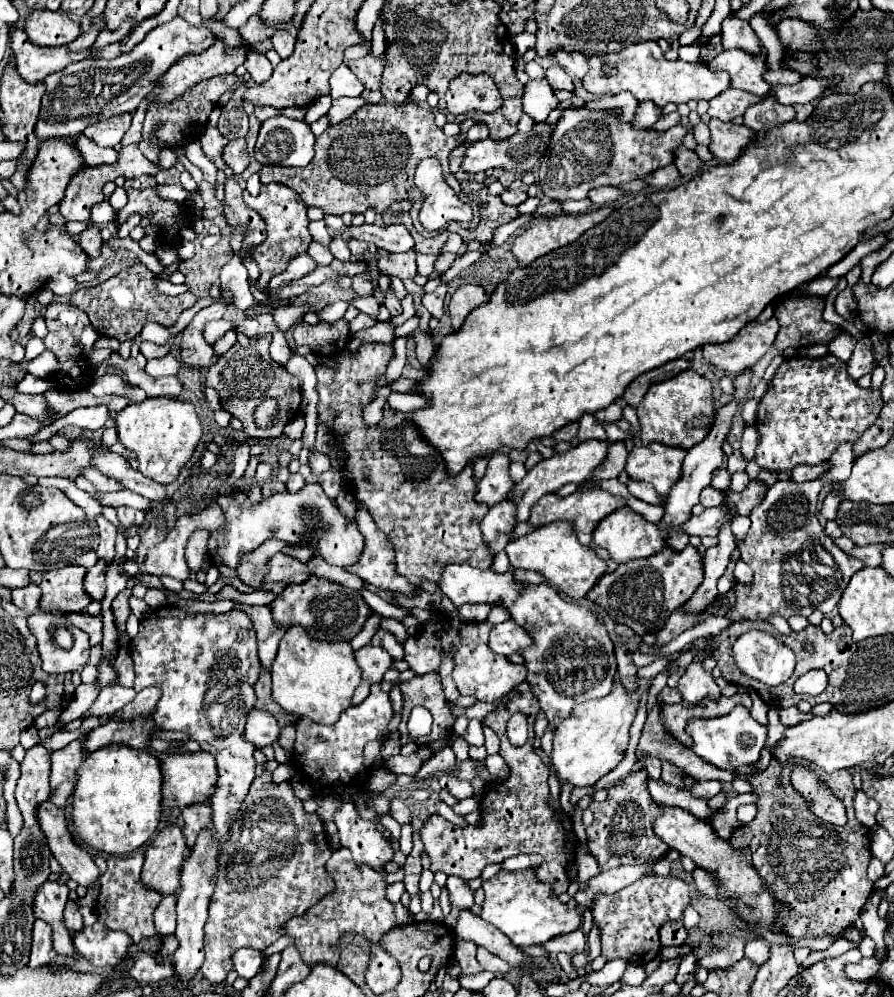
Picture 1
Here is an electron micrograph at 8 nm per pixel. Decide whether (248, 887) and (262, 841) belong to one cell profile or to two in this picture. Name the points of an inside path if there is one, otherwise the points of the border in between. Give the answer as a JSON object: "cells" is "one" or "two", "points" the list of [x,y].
{"cells":"one","points":[[254,865]]}

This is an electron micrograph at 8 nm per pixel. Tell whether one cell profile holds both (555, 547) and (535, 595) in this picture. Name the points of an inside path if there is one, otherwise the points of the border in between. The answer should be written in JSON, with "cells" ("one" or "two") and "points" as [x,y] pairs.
{"cells":"two","points":[[545,583],[553,586],[569,601],[576,602]]}

